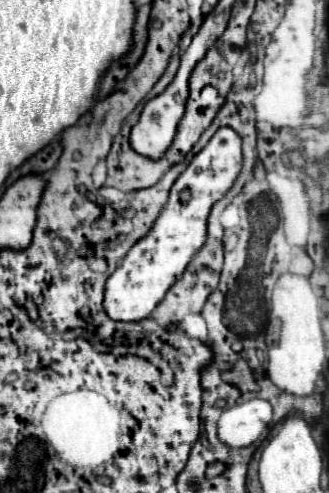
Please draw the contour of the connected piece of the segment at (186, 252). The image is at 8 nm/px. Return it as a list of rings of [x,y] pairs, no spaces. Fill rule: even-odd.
[[[219,129],[215,137],[199,151],[189,167],[171,187],[171,195],[153,229],[137,241],[123,263],[105,283],[103,309],[113,321],[141,321],[151,315],[169,287],[179,279],[191,257],[203,247],[207,235],[207,217],[213,207],[235,183],[241,173],[241,141],[233,129]]]

